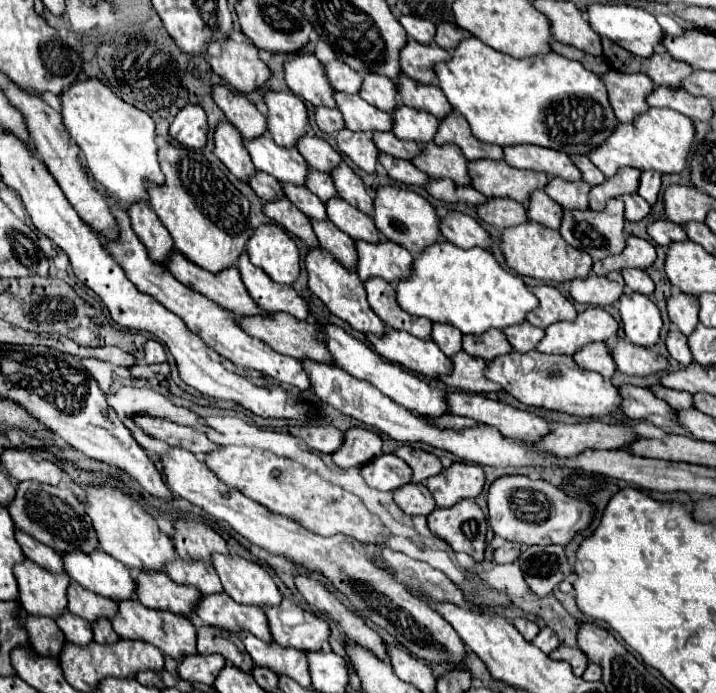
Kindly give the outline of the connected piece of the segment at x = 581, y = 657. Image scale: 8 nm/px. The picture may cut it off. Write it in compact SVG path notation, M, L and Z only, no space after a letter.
M559 645L555 651L549 653L549 657L557 659L557 661L567 661L573 667L573 673L577 677L583 675L583 671L585 671L585 667L589 663L587 655L581 649L577 649L577 647L565 647L565 645Z

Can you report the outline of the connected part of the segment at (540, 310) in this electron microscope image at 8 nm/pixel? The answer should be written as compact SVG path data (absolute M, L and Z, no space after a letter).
M541 285L535 289L535 295L541 301L541 305L527 315L527 321L531 325L547 329L551 323L573 321L577 317L575 305L569 299L565 299L557 287Z

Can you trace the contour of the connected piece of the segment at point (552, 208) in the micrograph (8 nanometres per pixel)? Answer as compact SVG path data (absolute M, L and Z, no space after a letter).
M535 191L531 195L531 203L527 207L527 213L529 213L531 221L537 221L549 229L559 231L559 223L563 219L563 209L545 191Z

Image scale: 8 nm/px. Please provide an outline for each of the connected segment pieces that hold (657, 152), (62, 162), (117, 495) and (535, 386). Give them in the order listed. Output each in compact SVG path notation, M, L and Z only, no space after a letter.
M649 109L645 115L639 115L633 123L619 123L615 133L595 151L589 153L589 159L601 169L605 177L615 175L619 167L635 167L639 171L659 171L659 173L681 173L687 165L687 155L691 149L691 143L695 139L695 125L691 119L687 119L681 113L675 113L671 109Z
M7 83L5 87L1 87L3 93L7 93L7 99L13 107L17 107L17 111L21 111L25 125L29 129L29 137L31 143L35 147L37 157L47 165L47 169L51 171L51 175L55 177L55 181L59 183L59 187L63 189L65 197L69 199L69 203L75 207L75 211L79 213L79 217L91 225L95 231L103 233L105 237L115 237L117 235L117 223L113 219L113 215L109 213L109 207L105 203L105 199L99 195L99 191L91 185L83 163L81 163L81 155L79 155L79 147L71 141L63 121L61 121L61 113L55 111L53 107L49 107L39 95L27 95L27 91L19 91L19 87L15 87L15 83Z
M87 489L85 491L85 503L87 503L87 515L93 521L93 527L97 531L101 549L127 565L133 571L163 571L167 563L175 561L175 547L173 541L163 535L157 527L157 521L143 511L143 507L131 499L123 491L115 489Z
M539 351L509 353L493 359L487 365L487 377L519 399L523 405L543 407L559 413L569 413L577 417L607 417L619 413L619 403L623 401L619 389L599 373L581 369L569 355L545 355Z

